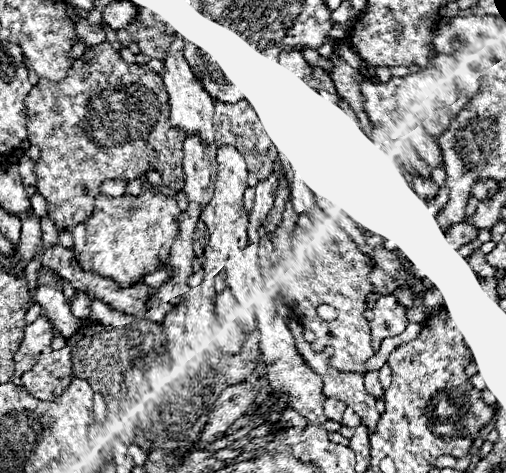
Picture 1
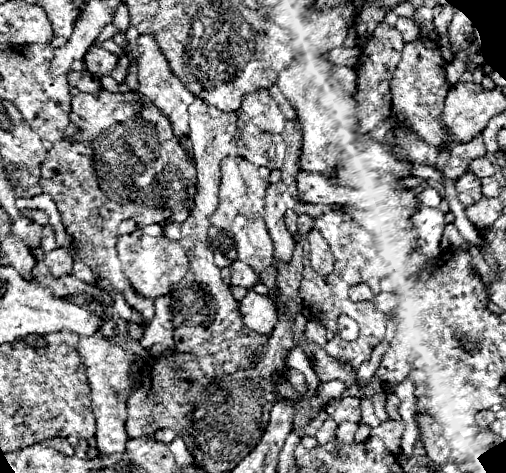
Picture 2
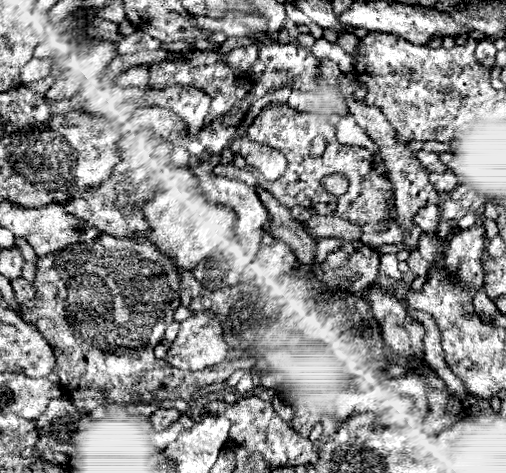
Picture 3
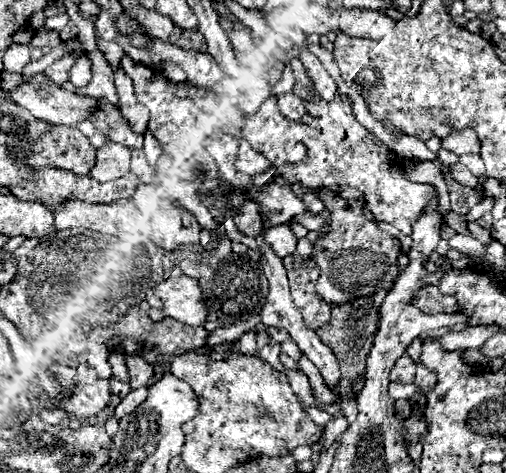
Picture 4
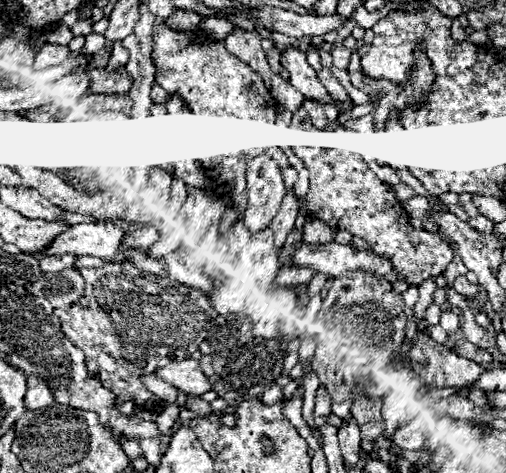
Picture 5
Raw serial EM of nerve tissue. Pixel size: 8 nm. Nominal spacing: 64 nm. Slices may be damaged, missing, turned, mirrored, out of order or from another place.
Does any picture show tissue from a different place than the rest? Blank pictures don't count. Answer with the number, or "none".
none

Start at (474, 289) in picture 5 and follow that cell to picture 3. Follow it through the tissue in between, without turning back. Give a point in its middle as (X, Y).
(428, 217)

